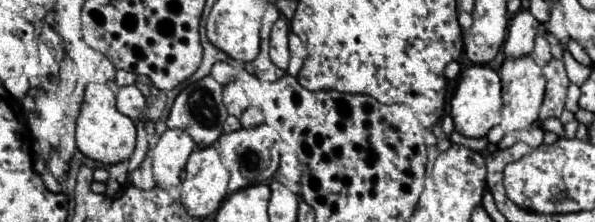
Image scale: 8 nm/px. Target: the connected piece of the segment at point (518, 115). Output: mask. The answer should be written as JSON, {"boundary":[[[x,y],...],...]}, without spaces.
{"boundary":[[[523,54],[519,58],[507,58],[499,70],[501,88],[503,88],[503,114],[501,128],[505,132],[519,132],[537,120],[539,108],[545,96],[545,76],[541,66],[535,62],[531,54]]]}

